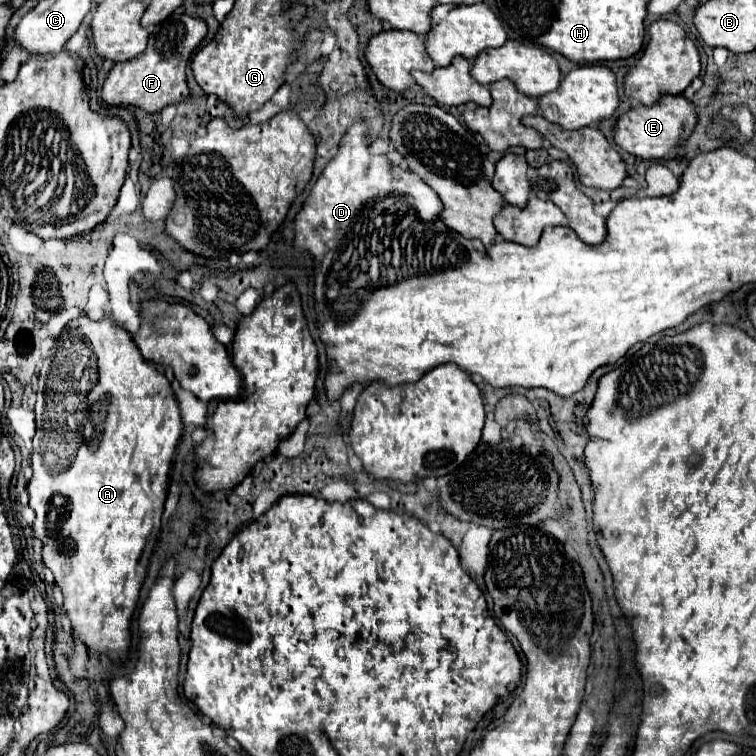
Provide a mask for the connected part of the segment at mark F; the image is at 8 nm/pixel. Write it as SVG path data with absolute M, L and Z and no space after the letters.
M176 9L166 21L158 25L150 25L150 45L146 53L140 57L116 63L102 87L102 99L110 105L136 105L148 113L162 111L168 105L176 105L186 99L188 83L186 83L186 65L190 61L192 51L206 37L208 25L200 17L186 15L182 9Z

